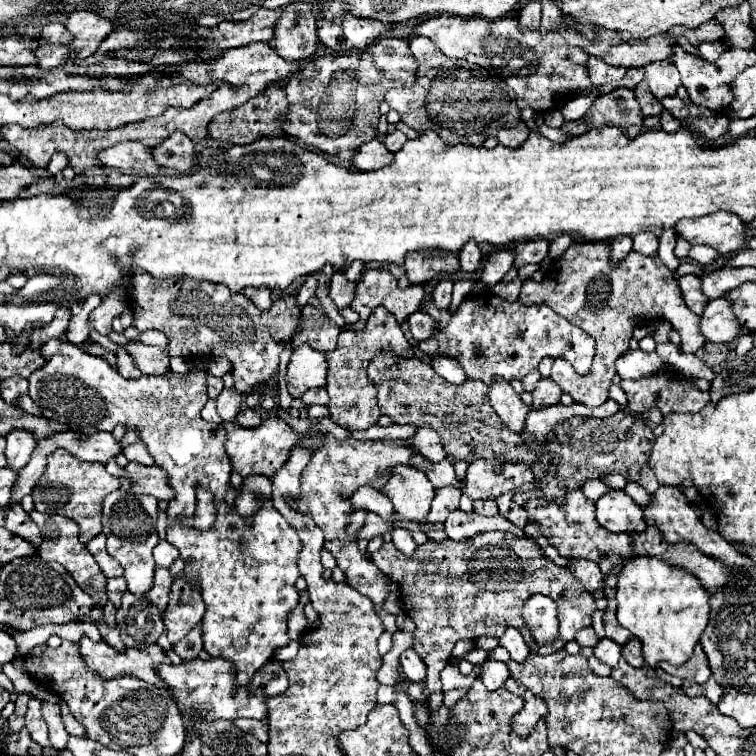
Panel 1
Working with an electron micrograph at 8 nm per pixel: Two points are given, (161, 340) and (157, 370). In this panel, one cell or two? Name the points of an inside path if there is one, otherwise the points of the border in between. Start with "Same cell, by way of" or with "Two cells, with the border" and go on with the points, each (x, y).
Two cells, with the border (137, 338), (138, 340), (140, 340), (140, 342), (143, 342), (144, 344), (156, 345), (163, 349), (169, 349)

